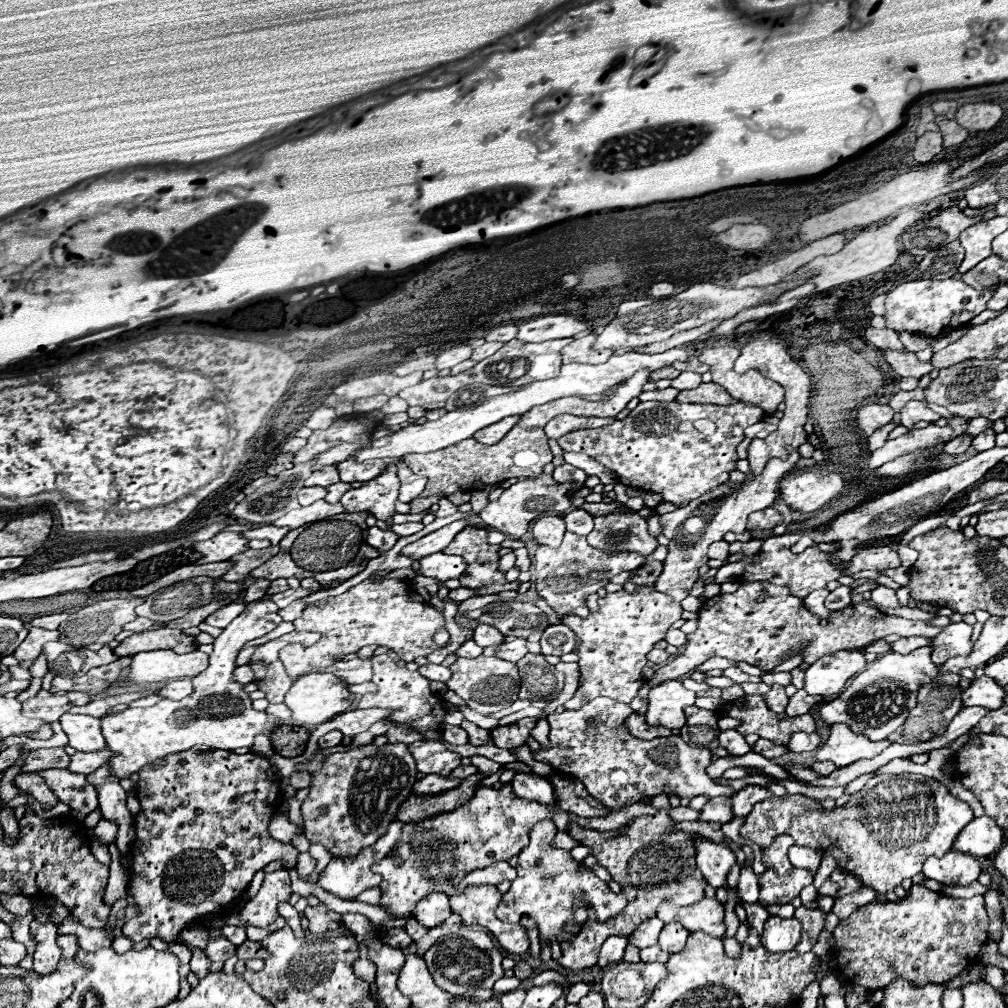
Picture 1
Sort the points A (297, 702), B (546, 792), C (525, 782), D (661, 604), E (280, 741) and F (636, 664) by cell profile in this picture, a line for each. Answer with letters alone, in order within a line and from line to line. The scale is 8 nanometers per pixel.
A
B C
D F
E

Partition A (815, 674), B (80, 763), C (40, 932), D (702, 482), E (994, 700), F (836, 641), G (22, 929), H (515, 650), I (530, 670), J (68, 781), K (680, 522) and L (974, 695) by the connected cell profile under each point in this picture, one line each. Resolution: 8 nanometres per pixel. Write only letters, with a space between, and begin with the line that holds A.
A
B
C
D
E L
F
G
H
I
J
K

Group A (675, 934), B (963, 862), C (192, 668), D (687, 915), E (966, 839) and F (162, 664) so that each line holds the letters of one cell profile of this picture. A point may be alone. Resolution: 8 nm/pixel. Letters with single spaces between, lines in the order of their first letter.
A
B
C F
D
E

